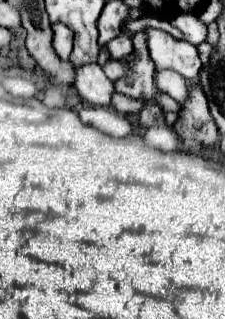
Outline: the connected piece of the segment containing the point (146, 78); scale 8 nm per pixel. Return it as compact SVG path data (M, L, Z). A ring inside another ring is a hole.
M144 32L134 34L132 44L134 44L134 58L126 62L128 74L114 82L114 90L124 96L130 96L130 98L148 100L158 92L158 88L154 84L154 68L156 66L148 54Z

